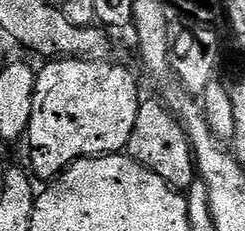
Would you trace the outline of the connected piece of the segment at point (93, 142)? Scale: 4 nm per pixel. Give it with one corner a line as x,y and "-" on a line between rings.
56,59
44,62
44,67
38,68
33,89
33,113
29,117
25,136
25,144
31,150
29,167
36,180
56,179
78,159
91,159
94,155
118,155
126,148
141,102
139,83
129,68
107,62
111,61

